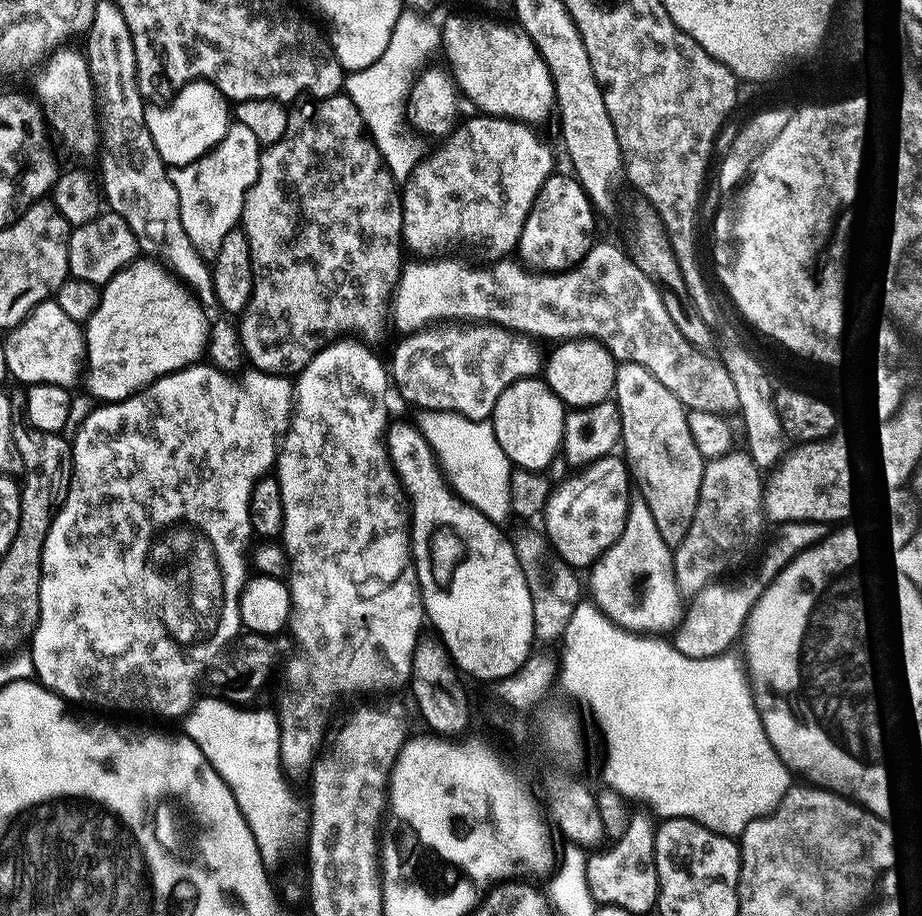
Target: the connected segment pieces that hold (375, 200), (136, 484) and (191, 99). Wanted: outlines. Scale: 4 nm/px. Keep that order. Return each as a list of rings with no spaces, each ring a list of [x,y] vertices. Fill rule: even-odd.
[[[346,94],[304,98],[291,105],[286,122],[286,134],[278,138],[278,142],[267,145],[260,154],[260,169],[254,186],[244,199],[240,224],[246,242],[250,246],[250,262],[252,263],[252,297],[239,317],[238,331],[240,347],[249,364],[257,372],[266,372],[269,376],[287,376],[301,372],[329,343],[341,334],[359,334],[365,341],[379,334],[386,324],[386,307],[394,287],[394,281],[402,267],[400,248],[402,249],[402,214],[400,213],[400,196],[394,189],[391,172],[385,168],[380,152],[372,143],[364,127],[364,119],[358,114],[358,106]]]
[[[197,362],[191,364],[189,368],[183,368],[177,372],[166,374],[152,384],[147,384],[141,392],[135,392],[130,398],[104,402],[99,406],[93,407],[89,411],[86,419],[80,423],[80,427],[77,428],[75,436],[71,437],[72,477],[70,478],[70,486],[68,487],[68,496],[62,502],[62,506],[50,526],[50,534],[46,534],[46,546],[42,546],[40,617],[38,618],[38,626],[34,630],[30,641],[30,649],[32,648],[32,652],[30,651],[30,668],[39,683],[50,689],[51,692],[56,693],[56,695],[61,696],[63,700],[71,702],[73,705],[93,704],[96,708],[109,708],[112,712],[141,712],[144,716],[161,716],[164,720],[172,720],[175,716],[184,718],[192,711],[193,705],[198,699],[196,683],[199,682],[200,675],[219,658],[220,651],[228,643],[231,645],[241,635],[240,595],[244,589],[245,580],[249,579],[250,576],[250,560],[249,557],[248,560],[244,557],[244,551],[248,548],[248,539],[253,539],[254,536],[252,523],[250,522],[250,498],[246,498],[246,494],[252,493],[257,480],[269,475],[273,471],[276,463],[276,453],[278,451],[278,437],[274,434],[274,414],[269,414],[268,412],[238,412],[238,408],[236,408],[236,396],[224,396],[224,392],[220,392],[219,372],[220,370],[211,363]]]
[[[208,80],[190,82],[179,88],[176,95],[163,106],[152,106],[146,111],[150,138],[154,138],[154,146],[158,146],[158,154],[167,165],[171,160],[190,163],[205,156],[218,142],[222,142],[229,123],[230,102]],[[168,148],[176,148],[176,152],[168,152]]]

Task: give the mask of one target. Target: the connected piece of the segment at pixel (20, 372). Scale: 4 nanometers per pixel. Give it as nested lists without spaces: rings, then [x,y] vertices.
[[[49,298],[40,303],[40,312],[30,313],[25,320],[20,323],[24,327],[24,332],[16,332],[16,360],[12,360],[12,365],[8,368],[11,379],[16,379],[21,385],[28,385],[28,376],[32,376],[32,384],[63,384],[71,385],[71,380],[81,375],[86,364],[86,353],[84,351],[84,330],[74,319],[69,318],[62,306],[58,306],[55,299]]]

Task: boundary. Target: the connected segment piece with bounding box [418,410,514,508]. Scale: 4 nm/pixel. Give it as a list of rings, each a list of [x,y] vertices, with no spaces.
[[[430,412],[419,413],[418,427],[424,436],[432,432],[429,447],[436,457],[436,463],[444,473],[453,492],[464,488],[460,499],[472,496],[468,505],[477,508],[480,504],[488,504],[488,480],[496,480],[496,472],[514,472],[513,465],[496,442],[496,435],[491,423],[471,420],[460,416],[456,412]]]

